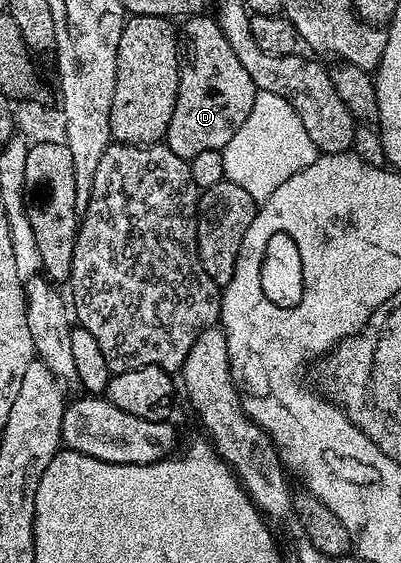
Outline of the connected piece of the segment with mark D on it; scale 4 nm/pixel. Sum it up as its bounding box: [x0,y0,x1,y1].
[163,16,258,159]

